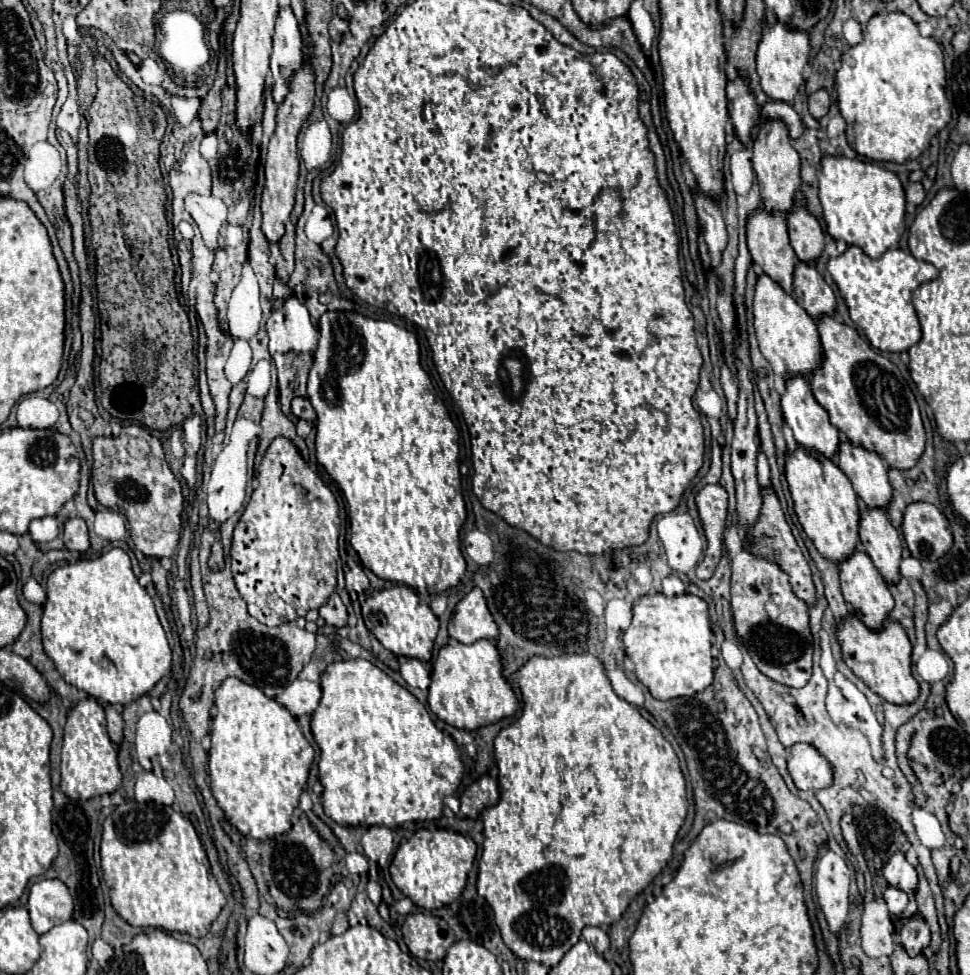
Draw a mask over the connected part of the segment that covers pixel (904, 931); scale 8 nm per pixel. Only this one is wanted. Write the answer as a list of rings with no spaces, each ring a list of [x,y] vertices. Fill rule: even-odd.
[[[900,916],[896,928],[902,938],[902,946],[908,954],[920,954],[930,944],[930,930],[924,918]]]

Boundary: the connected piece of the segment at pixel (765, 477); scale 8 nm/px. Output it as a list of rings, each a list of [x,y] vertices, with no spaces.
[[[758,452],[758,482],[762,488],[770,488],[770,468],[762,452]]]

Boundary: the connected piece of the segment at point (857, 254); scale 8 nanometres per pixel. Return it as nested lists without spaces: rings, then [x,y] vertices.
[[[850,246],[844,254],[828,262],[828,272],[848,304],[850,318],[862,328],[874,348],[882,352],[904,352],[922,338],[912,306],[912,292],[938,276],[938,270],[930,262],[920,262],[900,248],[890,248],[878,260],[872,260],[858,246]]]

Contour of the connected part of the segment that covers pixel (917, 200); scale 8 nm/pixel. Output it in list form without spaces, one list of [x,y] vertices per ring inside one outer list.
[[[920,182],[910,184],[910,186],[908,186],[908,190],[906,190],[906,202],[908,202],[908,204],[912,204],[912,206],[922,204],[922,202],[924,202],[924,196],[926,196],[926,192],[924,192],[924,188],[922,188],[922,184],[920,184]]]

